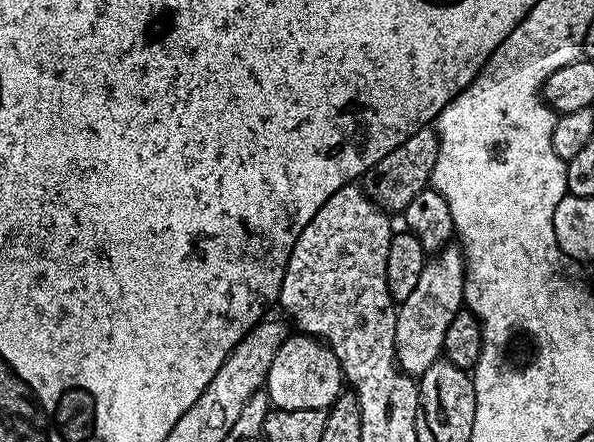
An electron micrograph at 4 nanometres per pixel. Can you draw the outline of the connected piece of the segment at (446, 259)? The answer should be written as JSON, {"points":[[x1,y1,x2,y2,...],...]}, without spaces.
{"points":[[451,245,442,248,427,262,420,273,420,282,412,289,408,301,398,307,396,337,394,344,400,353,400,366,407,375,423,375,443,354,445,335,458,311,463,310,466,294,466,261,461,246]]}

